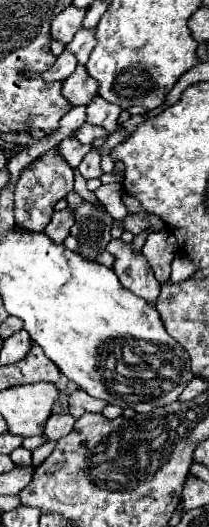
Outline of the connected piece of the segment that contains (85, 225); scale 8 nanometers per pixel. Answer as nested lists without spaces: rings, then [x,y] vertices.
[[[71,191],[67,201],[69,207],[75,209],[75,225],[71,227],[71,235],[79,241],[79,255],[93,261],[111,241],[111,215],[83,201],[77,191]]]

